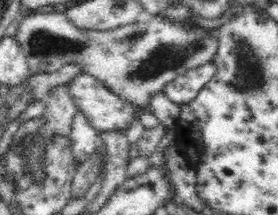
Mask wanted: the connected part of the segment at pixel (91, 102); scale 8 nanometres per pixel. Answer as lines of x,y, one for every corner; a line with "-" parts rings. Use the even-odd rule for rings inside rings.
90,74
76,75
68,88
75,107
96,131
126,129
142,113

